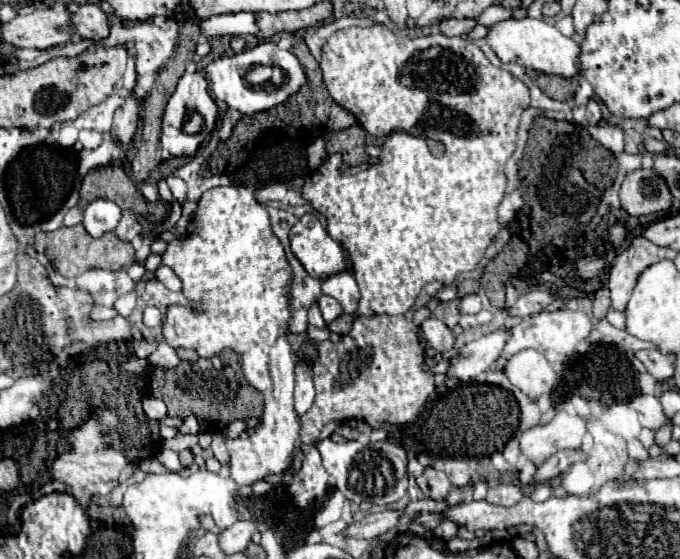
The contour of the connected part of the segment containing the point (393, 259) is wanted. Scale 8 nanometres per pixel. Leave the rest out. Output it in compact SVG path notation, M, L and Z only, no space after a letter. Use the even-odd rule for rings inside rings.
M374 23L368 29L360 29L360 27L348 27L348 29L340 29L336 31L324 45L322 45L322 61L320 61L320 69L322 69L322 77L324 77L324 85L330 93L330 97L344 107L348 113L352 113L358 121L358 125L374 135L374 137L386 137L384 145L380 147L380 155L378 155L378 163L372 163L368 169L356 173L356 175L346 175L340 171L342 165L342 155L334 153L328 155L326 161L312 171L302 187L302 197L318 211L326 217L328 221L328 233L332 239L338 239L344 247L344 251L350 257L350 263L354 267L354 279L360 287L360 303L358 303L358 315L402 315L406 313L420 289L430 283L430 281L440 281L442 285L450 285L458 273L466 273L466 271L474 271L480 263L480 259L484 257L486 247L490 245L490 241L496 237L498 233L498 221L496 221L496 207L504 197L506 191L506 175L502 175L502 165L508 161L508 157L512 157L514 149L516 149L516 129L520 123L520 115L522 111L530 105L530 91L528 87L514 75L510 75L508 71L494 67L484 53L466 37L444 37L440 33L432 33L432 35L422 35L422 37L400 37L394 31L390 31L384 23ZM426 139L434 139L444 143L446 153L444 157L432 157L426 153ZM412 145L414 153L408 151L408 147Z

